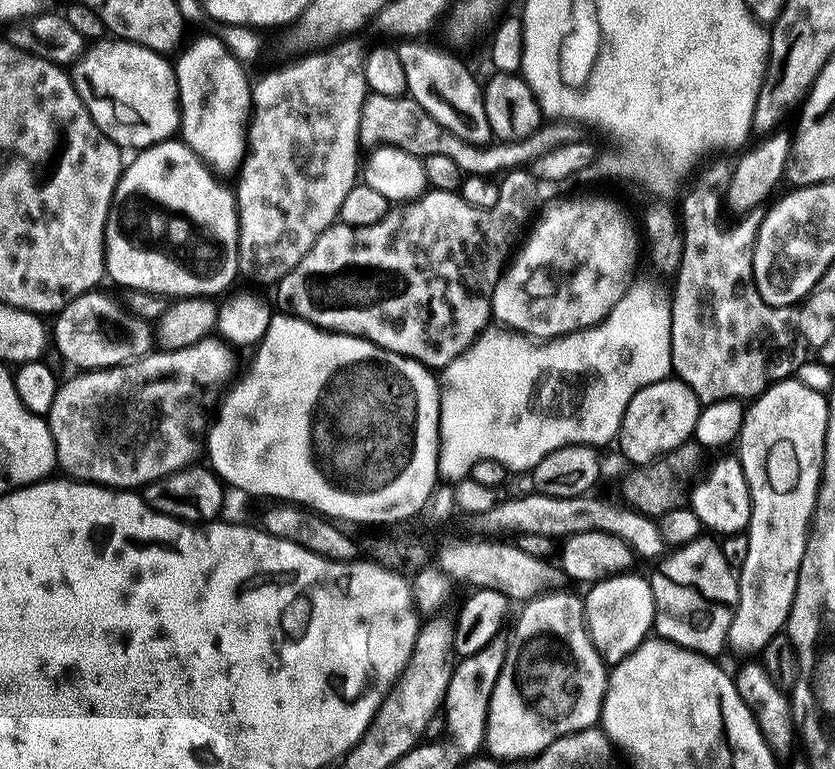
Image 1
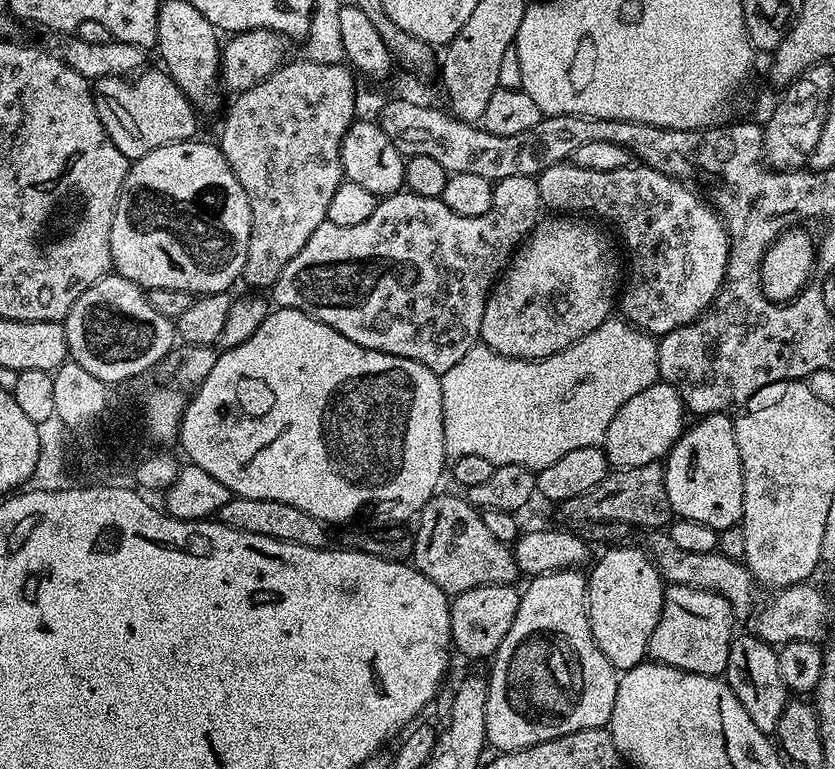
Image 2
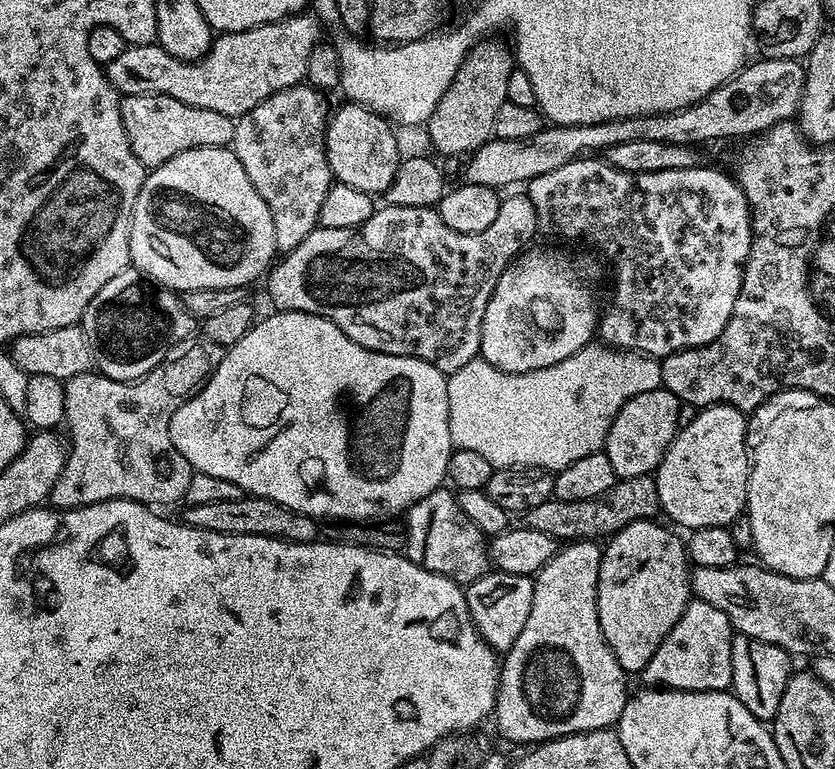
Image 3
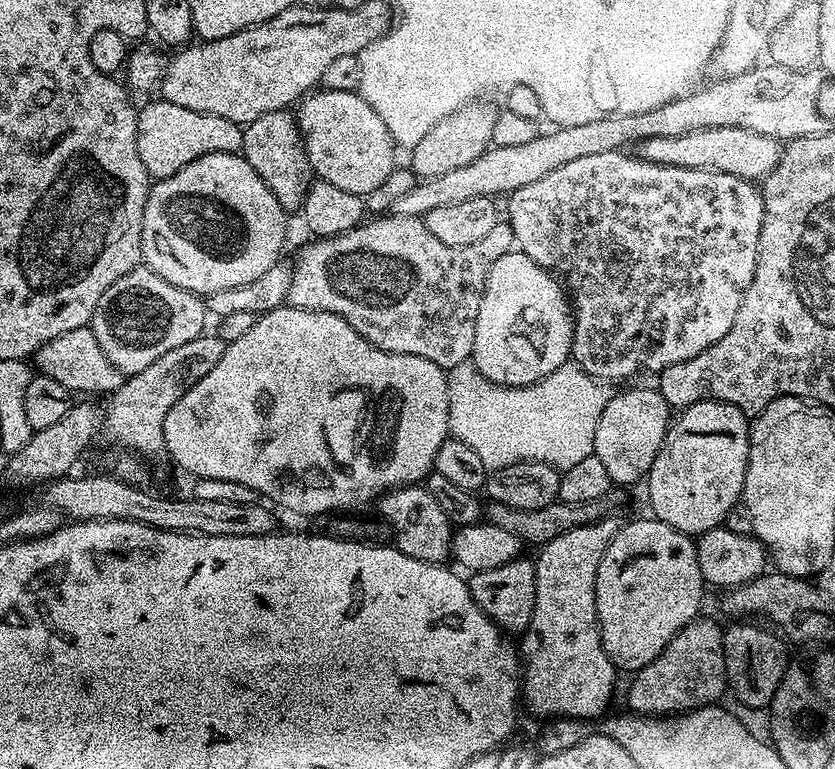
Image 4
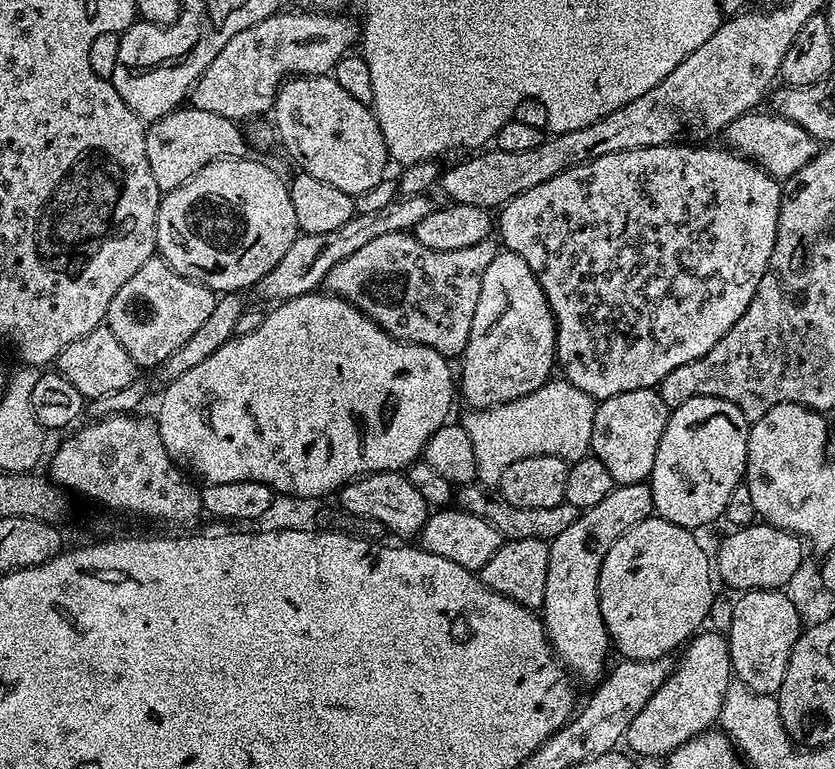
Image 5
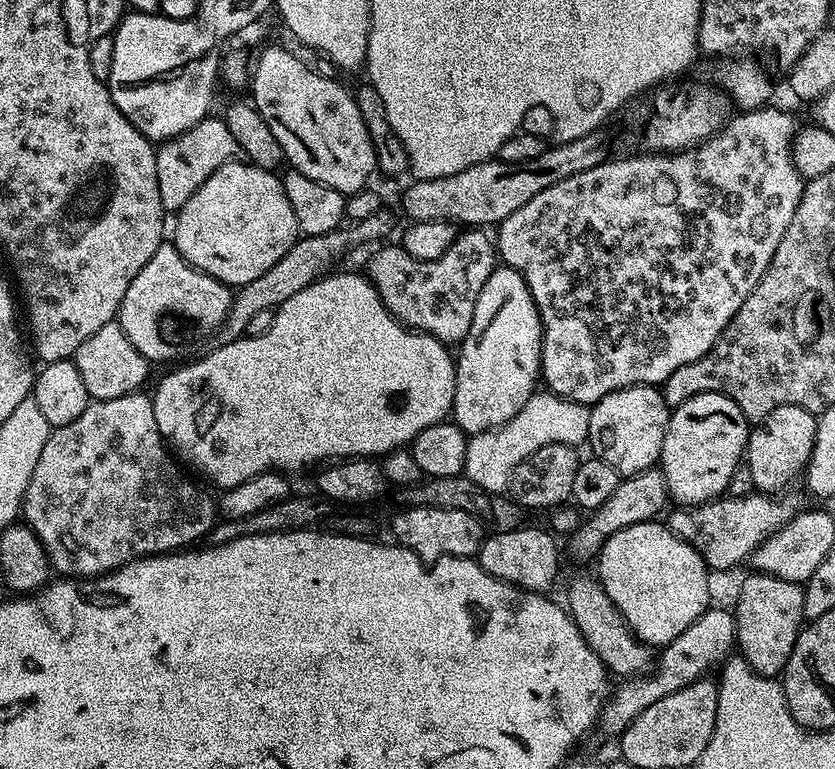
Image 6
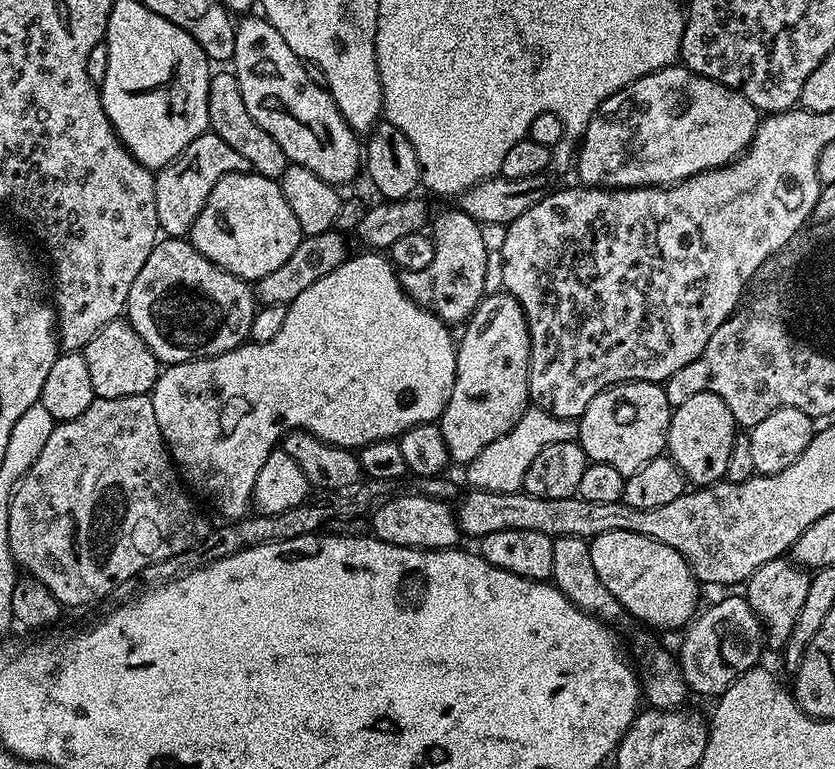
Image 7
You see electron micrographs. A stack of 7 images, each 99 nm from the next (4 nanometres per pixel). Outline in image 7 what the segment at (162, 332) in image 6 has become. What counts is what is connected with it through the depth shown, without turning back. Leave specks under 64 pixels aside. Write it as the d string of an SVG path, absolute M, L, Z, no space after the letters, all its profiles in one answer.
M164 238L152 247L150 258L130 286L126 319L161 365L167 366L240 347L250 337L250 322L254 322L257 307L249 281L209 262L187 239Z

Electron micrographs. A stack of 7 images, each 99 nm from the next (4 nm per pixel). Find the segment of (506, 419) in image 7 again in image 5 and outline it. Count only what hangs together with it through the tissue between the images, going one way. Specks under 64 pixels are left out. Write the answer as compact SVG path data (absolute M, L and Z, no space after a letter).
M507 250L497 251L494 262L486 266L486 274L482 274L482 290L478 294L478 310L474 310L470 342L466 342L462 363L464 365L458 368L458 392L464 395L467 407L472 410L522 398L548 383L553 375L556 364L556 319L552 316L538 278L534 278L530 266L526 266L518 254Z

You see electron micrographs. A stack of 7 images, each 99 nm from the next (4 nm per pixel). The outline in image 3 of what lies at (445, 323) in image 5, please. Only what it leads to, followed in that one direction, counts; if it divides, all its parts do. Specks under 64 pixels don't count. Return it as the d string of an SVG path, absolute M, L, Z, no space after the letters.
M520 194L520 196L505 195L498 206L498 214L494 217L494 223L486 226L486 230L478 230L476 234L462 234L458 230L452 230L450 226L446 226L446 222L442 222L436 208L394 206L393 204L380 206L373 211L371 218L359 228L334 230L333 228L317 226L309 236L302 238L302 242L298 242L298 246L283 253L280 259L284 260L277 259L267 273L268 296L272 299L273 305L271 307L273 309L281 312L305 312L334 322L334 326L338 326L338 330L342 330L342 334L346 334L351 340L358 342L358 346L391 356L418 358L422 362L430 362L430 366L434 366L439 372L451 374L462 370L462 366L466 366L466 362L480 356L482 318L486 314L486 306L494 294L494 286L498 286L498 278L502 278L502 274L509 264L513 263L521 252L525 251L526 246L531 245L528 243L535 238L536 232L538 233L536 211L526 194Z

